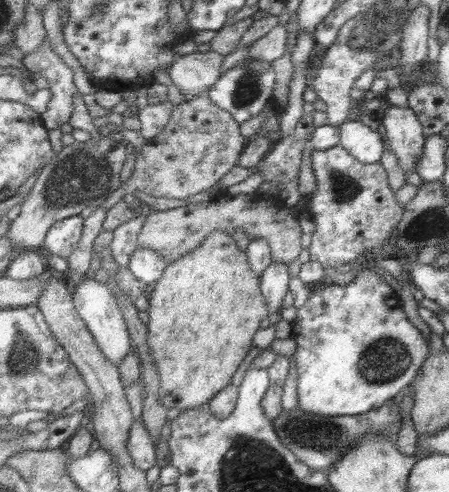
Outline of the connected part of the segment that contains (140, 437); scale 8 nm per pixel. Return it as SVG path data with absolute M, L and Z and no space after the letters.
M134 420L130 434L128 434L128 442L126 442L126 448L131 455L133 465L143 471L156 466L155 446L156 444L146 430L143 420Z

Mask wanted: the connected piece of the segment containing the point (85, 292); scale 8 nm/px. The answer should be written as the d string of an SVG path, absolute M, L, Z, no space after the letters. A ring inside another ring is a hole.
M88 274L87 278L80 281L76 286L74 296L76 311L96 339L104 356L114 365L122 363L124 358L128 356L128 352L131 352L132 340L131 333L128 332L127 322L119 308L119 302L116 300L112 288L107 283L101 283L90 278Z

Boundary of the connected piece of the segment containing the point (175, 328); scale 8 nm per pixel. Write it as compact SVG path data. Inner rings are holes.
M224 230L212 232L199 248L168 263L162 276L149 290L148 346L160 376L158 402L167 409L177 408L184 412L196 408L208 403L222 388L230 385L234 372L252 346L260 323L269 317L261 280L250 268L247 255L238 249L233 236L227 233Z

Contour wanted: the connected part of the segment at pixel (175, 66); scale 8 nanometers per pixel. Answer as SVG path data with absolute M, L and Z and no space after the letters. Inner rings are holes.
M197 50L182 55L177 62L172 63L167 73L185 98L192 99L200 94L206 94L220 78L224 57L214 50Z

